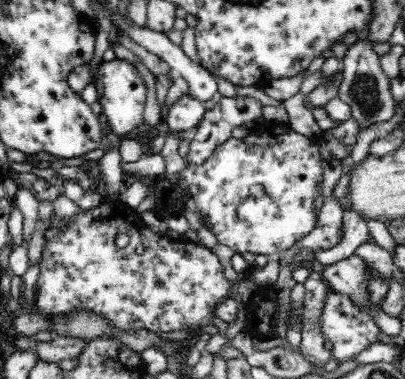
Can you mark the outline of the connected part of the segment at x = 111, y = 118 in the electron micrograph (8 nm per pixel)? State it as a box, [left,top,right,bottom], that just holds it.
[67,56,148,140]

